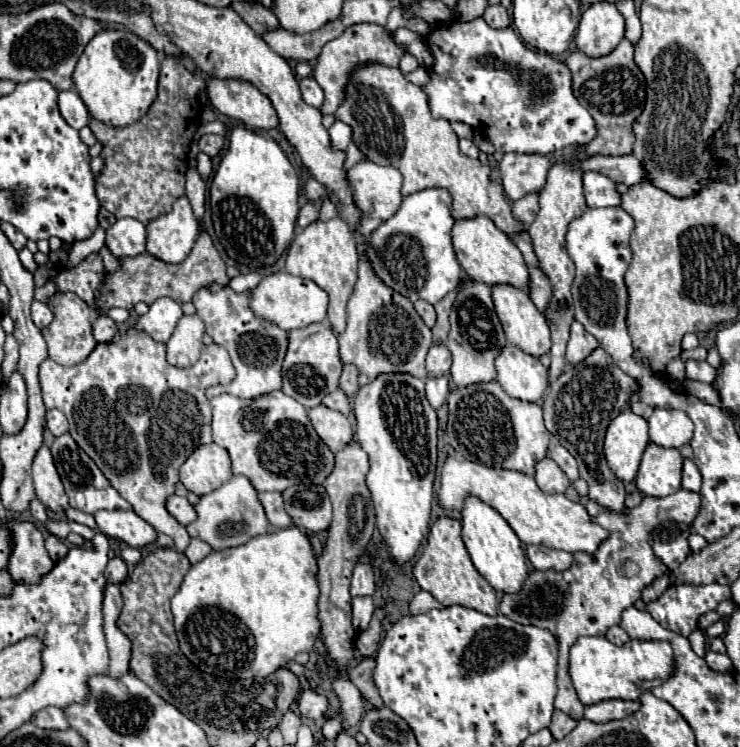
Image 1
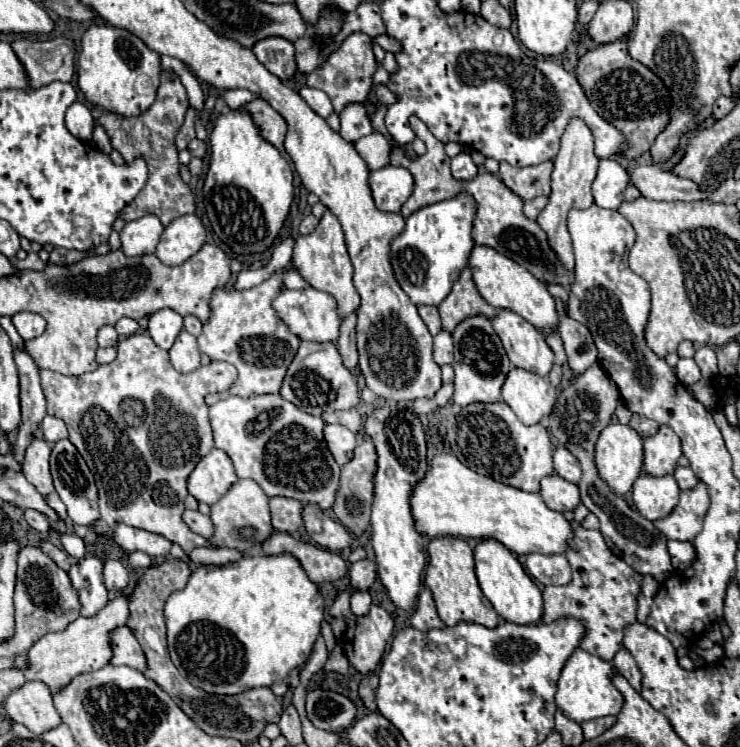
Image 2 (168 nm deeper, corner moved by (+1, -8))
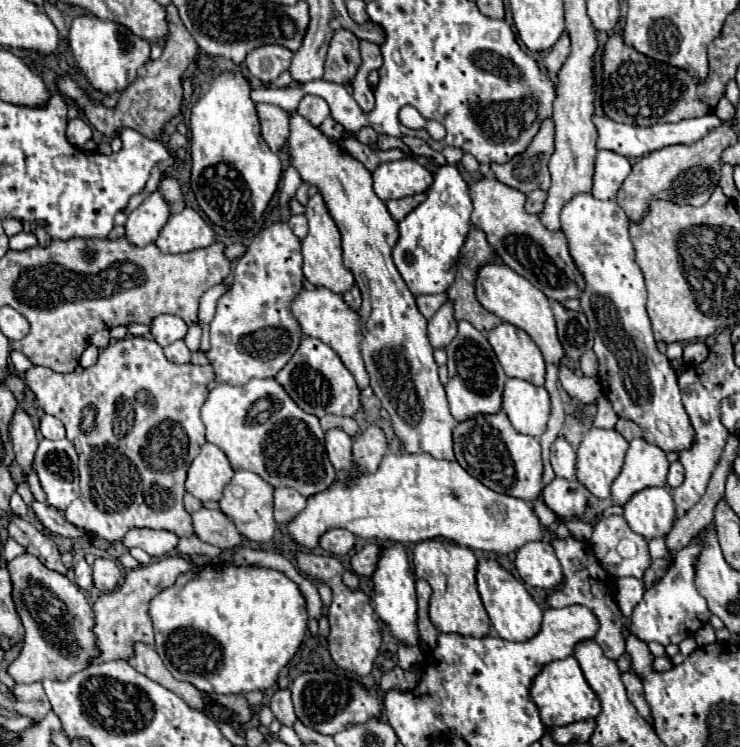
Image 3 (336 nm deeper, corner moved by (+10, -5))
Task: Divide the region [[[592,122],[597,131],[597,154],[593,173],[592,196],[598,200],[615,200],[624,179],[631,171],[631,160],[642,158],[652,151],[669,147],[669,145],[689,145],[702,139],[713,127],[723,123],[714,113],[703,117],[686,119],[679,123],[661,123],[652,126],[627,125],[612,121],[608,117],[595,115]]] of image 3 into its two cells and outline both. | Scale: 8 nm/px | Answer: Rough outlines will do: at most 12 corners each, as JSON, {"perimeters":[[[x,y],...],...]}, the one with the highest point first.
{"perimeters":[[[714,113],[679,123],[627,125],[592,116],[597,150],[631,160],[692,144],[723,123]],[[597,150],[592,196],[615,200],[632,161]]]}

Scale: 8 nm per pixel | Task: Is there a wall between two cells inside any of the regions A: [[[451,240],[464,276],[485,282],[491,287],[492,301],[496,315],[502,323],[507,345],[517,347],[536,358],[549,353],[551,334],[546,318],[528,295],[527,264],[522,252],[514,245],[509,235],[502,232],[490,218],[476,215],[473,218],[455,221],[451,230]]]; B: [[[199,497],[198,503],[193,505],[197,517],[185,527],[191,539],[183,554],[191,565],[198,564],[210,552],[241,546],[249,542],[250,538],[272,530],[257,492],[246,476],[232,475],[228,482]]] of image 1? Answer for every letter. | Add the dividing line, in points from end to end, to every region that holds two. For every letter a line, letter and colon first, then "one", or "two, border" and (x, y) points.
A: two, border (491, 287), (495, 283), (510, 283), (526, 289)
B: two, border (191, 538), (198, 537), (213, 550)

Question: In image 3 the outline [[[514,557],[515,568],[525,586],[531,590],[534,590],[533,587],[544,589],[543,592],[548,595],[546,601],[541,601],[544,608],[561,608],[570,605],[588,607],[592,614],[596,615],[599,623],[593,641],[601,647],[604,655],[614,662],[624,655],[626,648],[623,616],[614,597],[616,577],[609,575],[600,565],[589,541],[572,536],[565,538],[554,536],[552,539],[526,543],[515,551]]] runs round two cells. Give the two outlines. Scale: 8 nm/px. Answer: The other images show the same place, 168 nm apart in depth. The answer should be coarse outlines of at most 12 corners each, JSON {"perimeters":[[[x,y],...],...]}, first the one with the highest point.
{"perimeters":[[[589,541],[550,542],[563,582],[544,608],[588,607],[599,623],[593,641],[608,659],[626,652],[616,577]],[[550,539],[515,551],[515,568],[529,589],[562,584]]]}

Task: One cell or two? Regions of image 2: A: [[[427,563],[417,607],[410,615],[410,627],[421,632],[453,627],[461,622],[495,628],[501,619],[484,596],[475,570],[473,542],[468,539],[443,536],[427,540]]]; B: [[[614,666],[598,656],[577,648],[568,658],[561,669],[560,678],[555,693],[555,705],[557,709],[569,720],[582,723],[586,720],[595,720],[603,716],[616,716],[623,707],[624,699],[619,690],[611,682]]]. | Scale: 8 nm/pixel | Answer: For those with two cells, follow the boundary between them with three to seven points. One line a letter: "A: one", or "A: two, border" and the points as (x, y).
A: two, border (423, 583), (431, 592), (437, 615), (446, 626)
B: one

